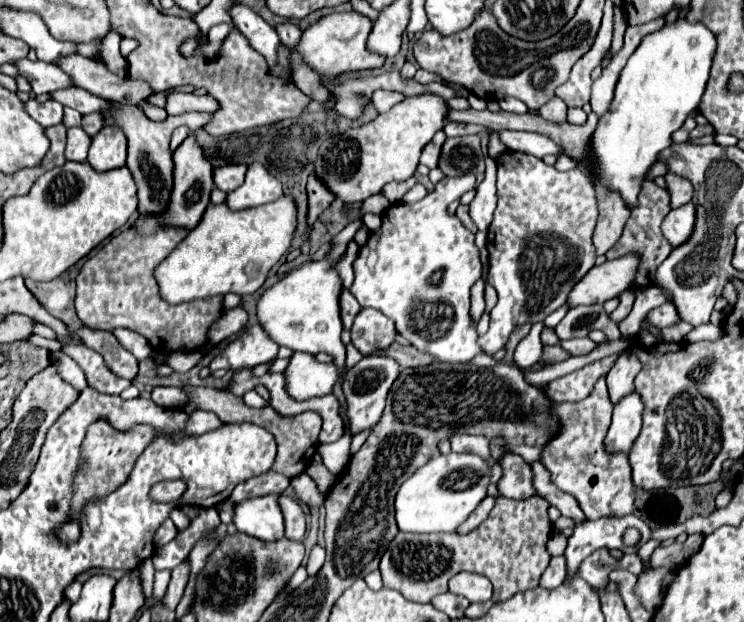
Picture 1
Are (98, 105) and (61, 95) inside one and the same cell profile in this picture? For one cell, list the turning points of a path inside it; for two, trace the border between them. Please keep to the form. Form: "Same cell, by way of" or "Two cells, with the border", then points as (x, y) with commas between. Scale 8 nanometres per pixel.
Same cell, by way of (80, 95)

